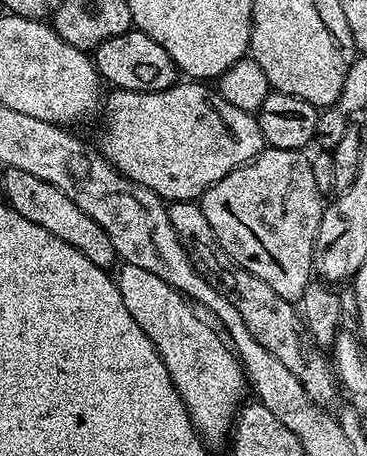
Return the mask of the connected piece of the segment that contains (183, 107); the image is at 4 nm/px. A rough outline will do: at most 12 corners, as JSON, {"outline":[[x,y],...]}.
{"outline":[[194,79],[112,88],[99,153],[167,203],[265,148]]}

